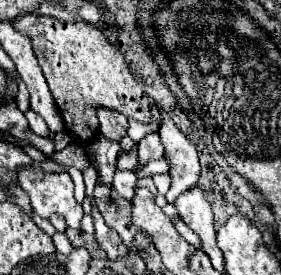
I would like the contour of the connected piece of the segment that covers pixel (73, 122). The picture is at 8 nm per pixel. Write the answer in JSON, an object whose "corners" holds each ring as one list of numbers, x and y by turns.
{"corners":[[32,16,32,28,16,28,32,40,38,64,48,80,50,92,64,118,64,124,72,136,80,142,90,142,98,132,96,108,106,106,118,110,128,118,150,122,150,98,134,76,122,54,108,44,102,32,84,20,58,20,50,16]]}

